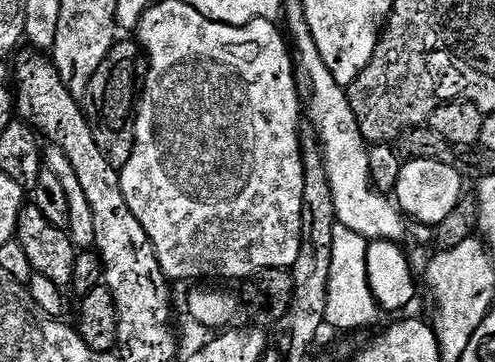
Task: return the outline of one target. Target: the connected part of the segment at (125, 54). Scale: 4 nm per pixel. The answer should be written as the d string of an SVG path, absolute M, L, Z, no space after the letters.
M119 39L108 58L100 62L100 70L96 70L90 83L88 119L94 125L94 140L100 150L104 150L104 158L108 158L108 162L112 162L112 166L119 170L128 162L128 158L132 158L138 105L142 102L142 90L146 87L148 73L150 61L137 39Z

